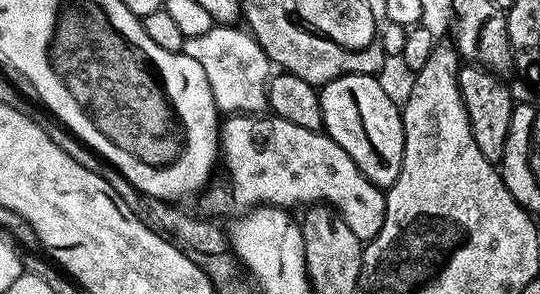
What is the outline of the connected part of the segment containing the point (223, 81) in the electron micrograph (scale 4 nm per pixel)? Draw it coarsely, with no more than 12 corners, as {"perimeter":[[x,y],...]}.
{"perimeter":[[243,26],[184,40],[224,113],[268,105],[273,64]]}

